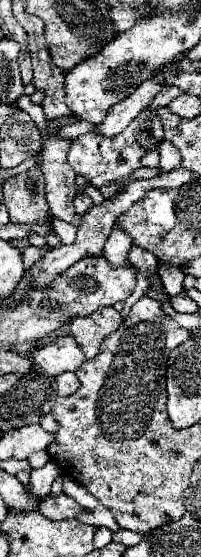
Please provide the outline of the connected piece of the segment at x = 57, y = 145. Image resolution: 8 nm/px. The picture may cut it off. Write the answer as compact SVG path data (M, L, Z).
M48 126L48 140L42 148L42 172L46 178L46 200L50 204L50 212L74 226L80 226L80 216L74 210L72 198L76 196L74 188L74 170L68 166L68 148L72 146L70 138L56 138L60 128Z

